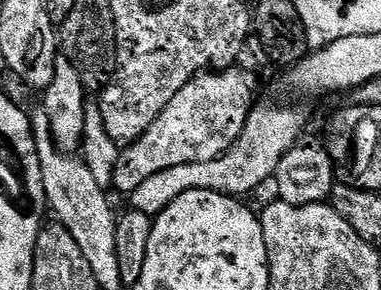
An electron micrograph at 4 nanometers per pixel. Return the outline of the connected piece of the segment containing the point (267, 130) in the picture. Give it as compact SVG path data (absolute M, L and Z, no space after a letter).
M255 105L244 124L244 132L240 132L238 139L222 153L221 158L196 164L176 164L176 168L148 176L148 180L144 180L136 192L128 195L129 205L145 214L157 216L168 208L168 204L172 204L172 200L176 200L176 196L184 196L184 192L189 190L246 196L242 194L250 194L273 179L280 160L298 144L303 137L301 134L302 114L296 107Z

